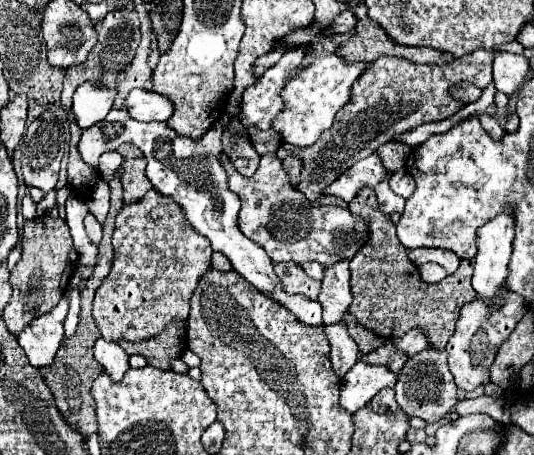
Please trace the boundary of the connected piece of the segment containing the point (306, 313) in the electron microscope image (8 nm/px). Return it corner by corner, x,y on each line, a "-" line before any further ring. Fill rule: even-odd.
111,109
111,113
105,117
103,123
93,125
91,129
83,131
83,137
79,141
79,153
85,163
97,167
99,155
105,151
117,149
121,143
133,143
137,145
143,156
147,159
147,177
155,189
163,195
171,195
185,211
187,221
211,241
213,251
223,253
233,269
245,277
255,289
259,289
265,295
271,295
277,303
281,303
287,311
291,311
301,323
311,327
321,327
321,305
319,301
307,301
307,297
295,297
289,293
283,293
283,285
279,285
279,277
273,271
273,263
267,257
267,253
251,239
247,239
239,229
239,197
227,189
227,175
219,161
219,155
223,153
219,123
211,127
205,137
199,141
191,137
179,137
167,123
139,123
131,119
123,109

